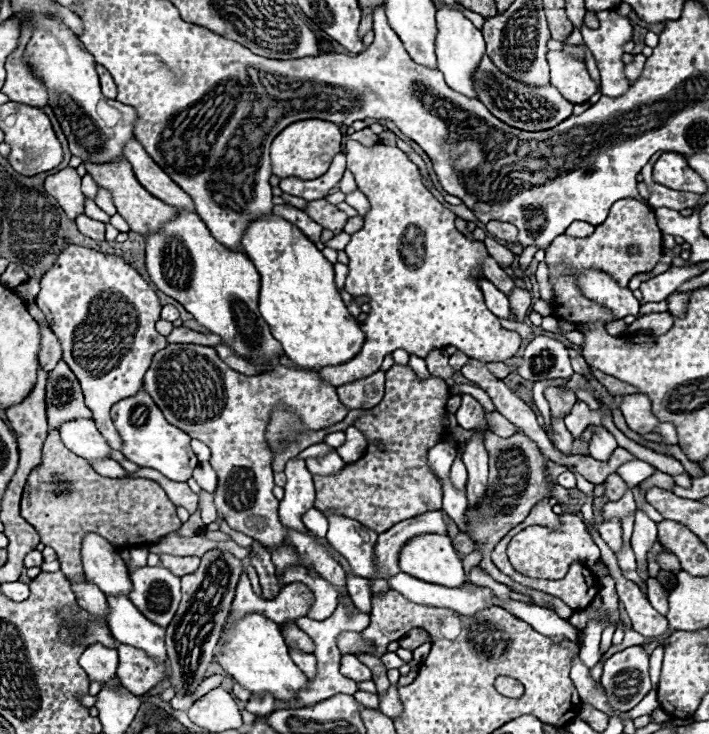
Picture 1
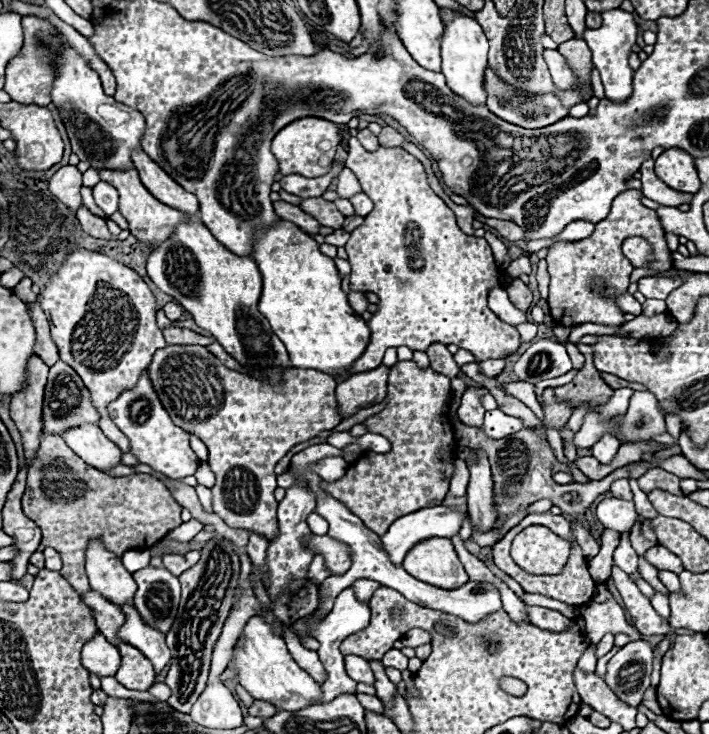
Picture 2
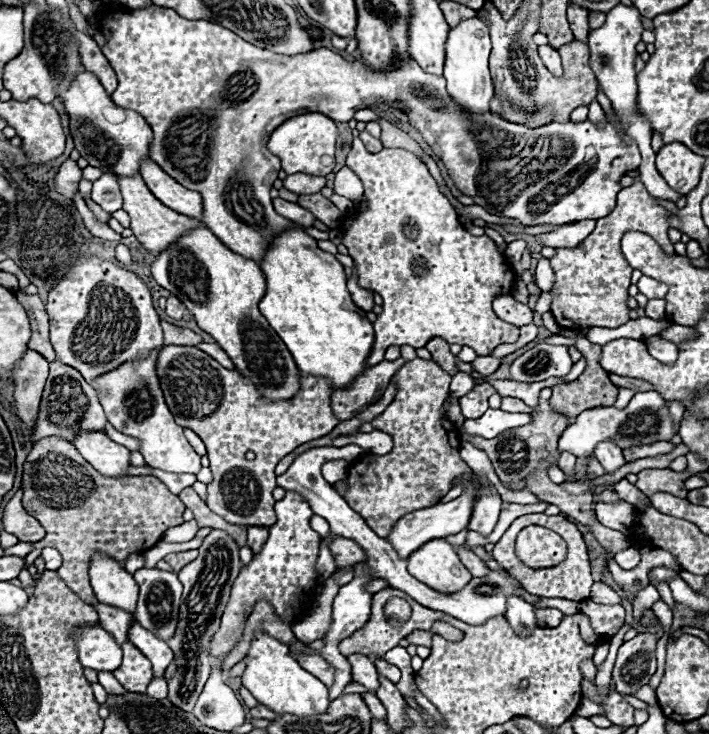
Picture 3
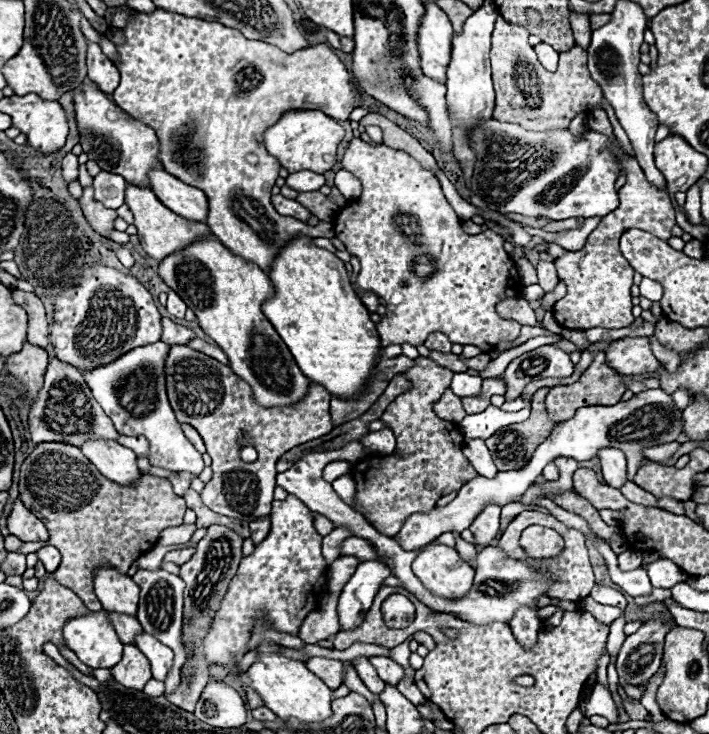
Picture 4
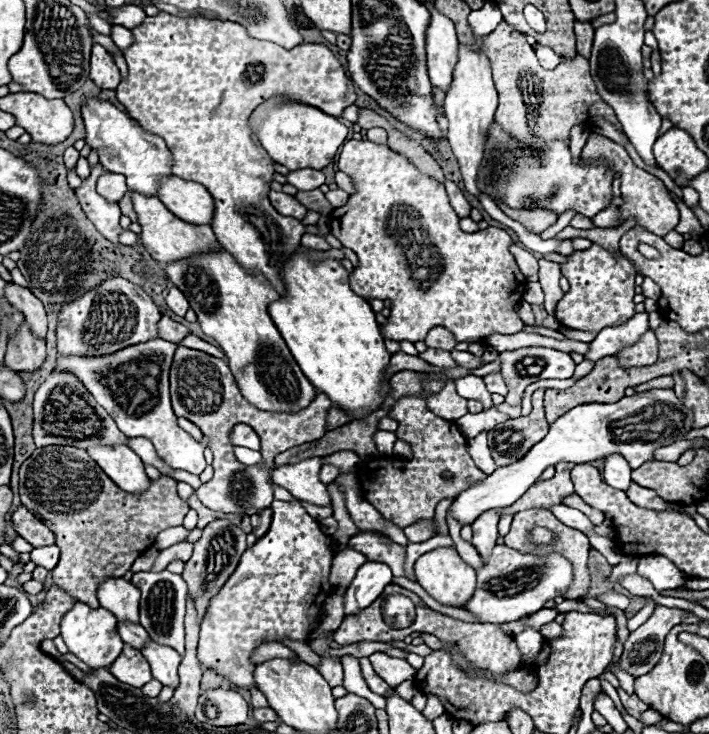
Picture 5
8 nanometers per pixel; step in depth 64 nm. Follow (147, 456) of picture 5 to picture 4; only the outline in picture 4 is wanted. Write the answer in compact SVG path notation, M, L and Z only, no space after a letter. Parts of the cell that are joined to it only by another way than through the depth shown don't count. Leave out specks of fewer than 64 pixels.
M120 434L120 440L116 440L116 442L120 442L122 446L128 446L138 456L146 456L148 454L148 442L146 442L146 438L130 438L130 436Z

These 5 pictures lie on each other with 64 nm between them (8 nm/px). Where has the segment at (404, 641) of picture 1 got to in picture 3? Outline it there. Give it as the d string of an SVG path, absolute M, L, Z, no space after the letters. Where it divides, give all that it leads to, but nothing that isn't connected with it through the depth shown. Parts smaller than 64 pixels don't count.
M416 630L416 632L408 634L406 640L408 640L408 644L414 644L414 646L430 646L432 644L432 632Z

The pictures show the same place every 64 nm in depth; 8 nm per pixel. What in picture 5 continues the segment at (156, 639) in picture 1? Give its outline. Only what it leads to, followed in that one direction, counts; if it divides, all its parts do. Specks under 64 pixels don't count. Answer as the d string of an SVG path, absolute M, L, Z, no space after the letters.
M150 640L148 644L144 644L142 654L146 656L146 660L152 666L152 676L156 680L160 680L164 686L178 686L178 664L180 664L180 656L176 650L156 644L154 640Z

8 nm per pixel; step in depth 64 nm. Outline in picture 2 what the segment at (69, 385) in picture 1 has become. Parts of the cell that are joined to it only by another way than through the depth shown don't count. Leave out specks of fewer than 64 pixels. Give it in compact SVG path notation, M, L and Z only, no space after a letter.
M58 360L52 368L50 368L50 376L48 376L48 384L46 384L46 392L44 392L44 432L56 432L62 434L68 428L80 426L84 422L92 422L98 424L100 416L96 412L96 408L92 406L90 400L90 392L86 390L86 386L82 384L80 376L76 376L76 372L72 368L68 368L68 364L64 364L62 360Z

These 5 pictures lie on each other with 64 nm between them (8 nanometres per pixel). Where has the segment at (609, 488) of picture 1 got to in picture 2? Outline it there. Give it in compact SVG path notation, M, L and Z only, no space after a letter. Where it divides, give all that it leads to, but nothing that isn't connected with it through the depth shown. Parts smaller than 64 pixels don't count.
M618 478L618 480L614 480L608 492L610 492L612 498L632 500L632 492L630 492L630 486L628 486L628 478Z

